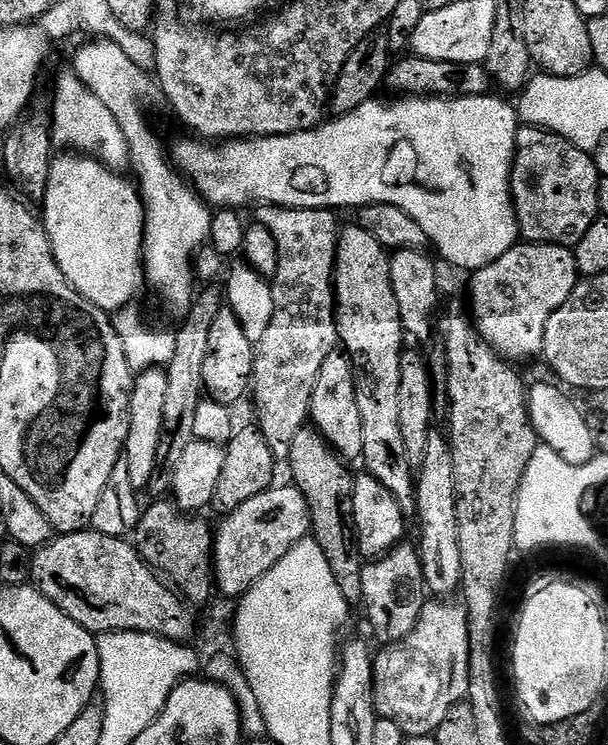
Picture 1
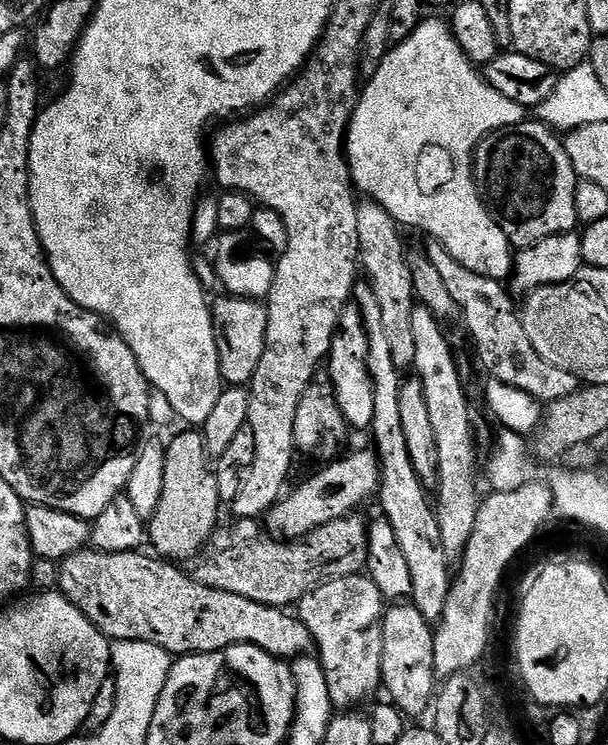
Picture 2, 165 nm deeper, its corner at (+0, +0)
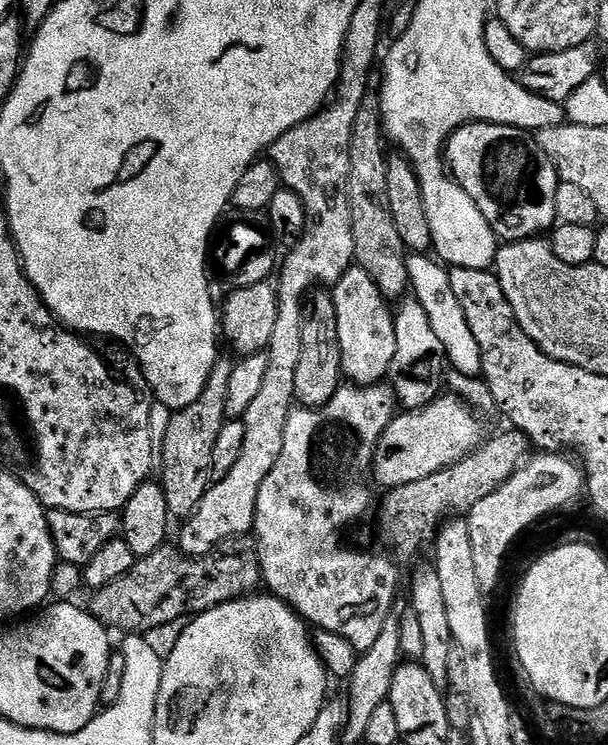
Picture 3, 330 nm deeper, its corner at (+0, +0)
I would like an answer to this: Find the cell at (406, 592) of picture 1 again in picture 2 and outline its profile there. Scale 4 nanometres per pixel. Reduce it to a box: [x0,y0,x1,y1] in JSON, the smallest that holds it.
[382,602,438,717]

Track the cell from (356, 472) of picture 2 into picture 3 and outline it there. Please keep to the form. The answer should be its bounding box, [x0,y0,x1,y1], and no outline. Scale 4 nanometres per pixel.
[372,394,486,490]

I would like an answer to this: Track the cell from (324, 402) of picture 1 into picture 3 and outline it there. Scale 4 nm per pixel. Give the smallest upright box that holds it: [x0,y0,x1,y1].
[331,266,398,386]

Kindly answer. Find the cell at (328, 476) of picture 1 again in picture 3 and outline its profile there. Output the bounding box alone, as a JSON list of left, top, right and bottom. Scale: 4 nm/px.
[294,290,345,408]

